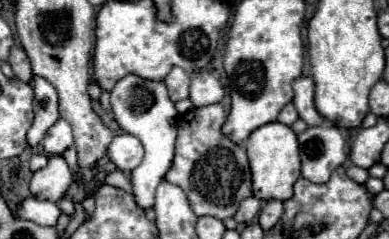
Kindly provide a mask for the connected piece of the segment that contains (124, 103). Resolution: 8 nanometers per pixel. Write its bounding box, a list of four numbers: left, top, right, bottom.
[110,75,178,209]

